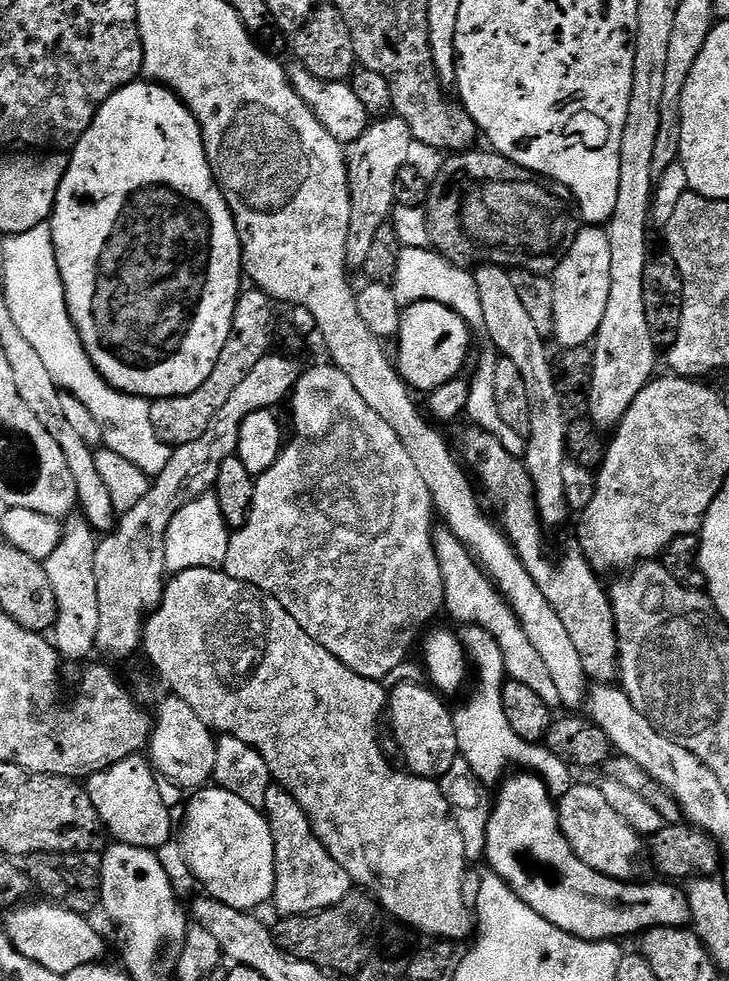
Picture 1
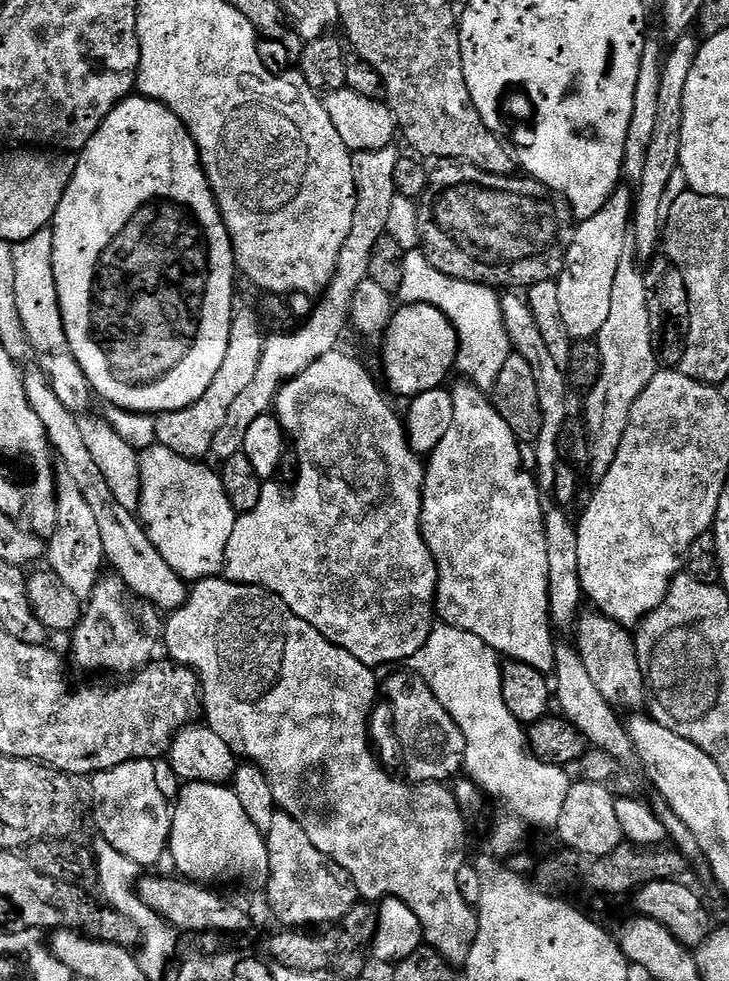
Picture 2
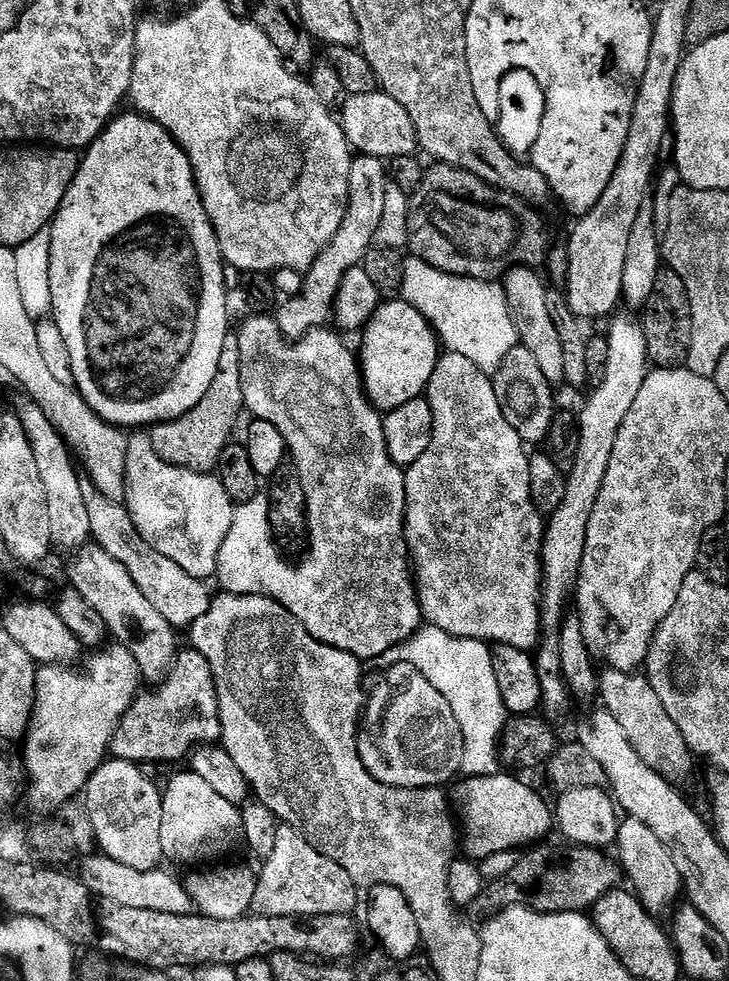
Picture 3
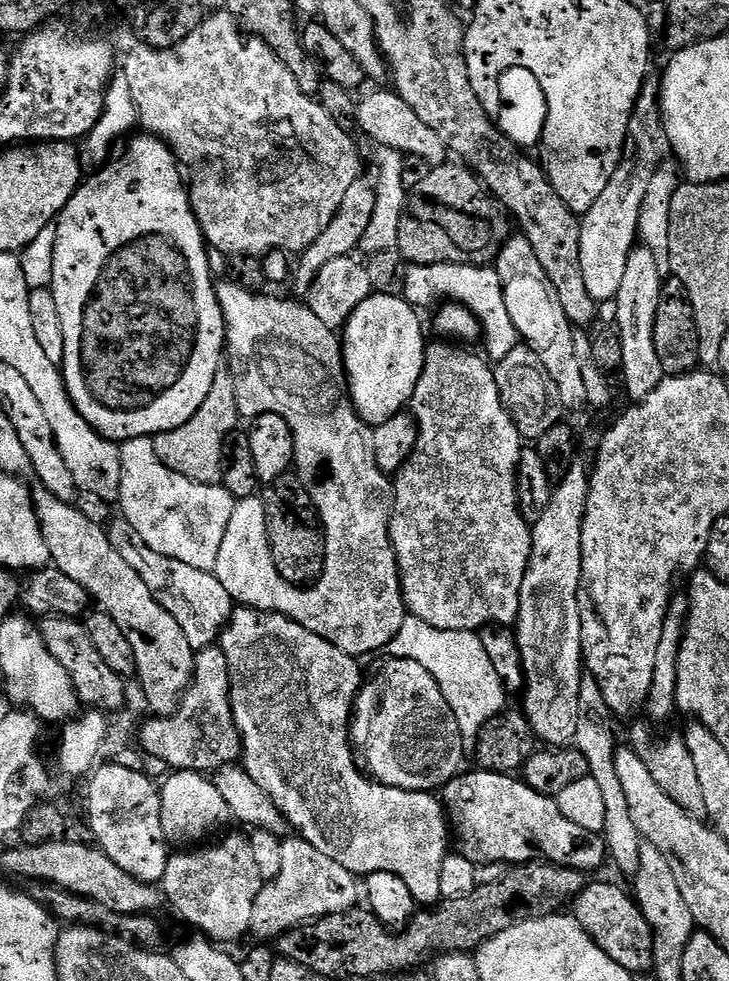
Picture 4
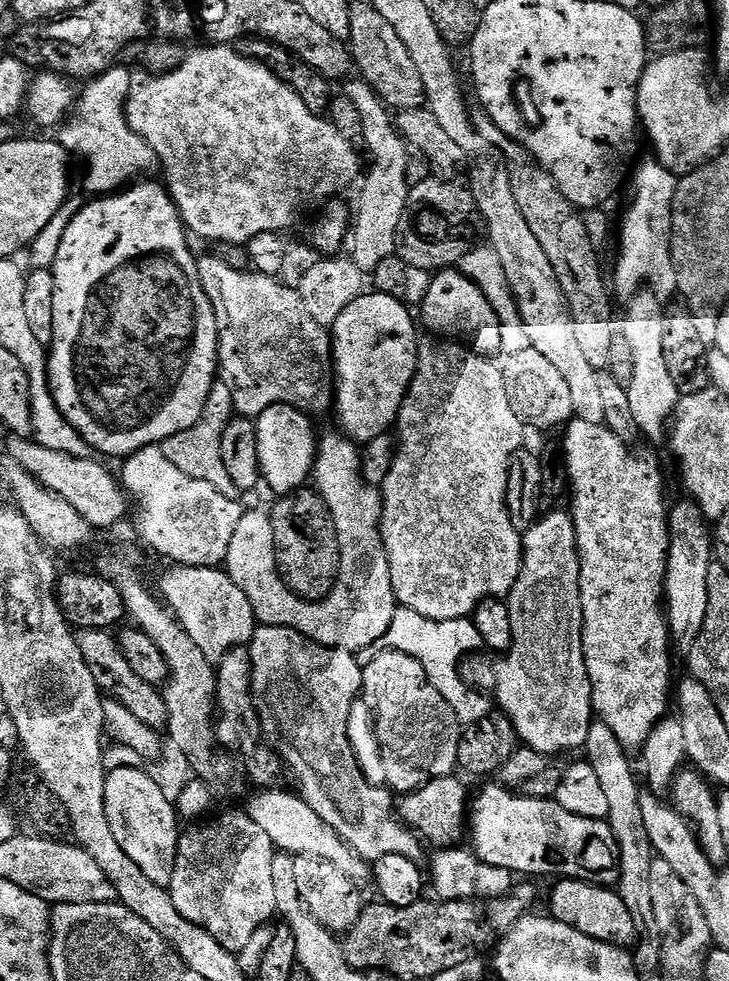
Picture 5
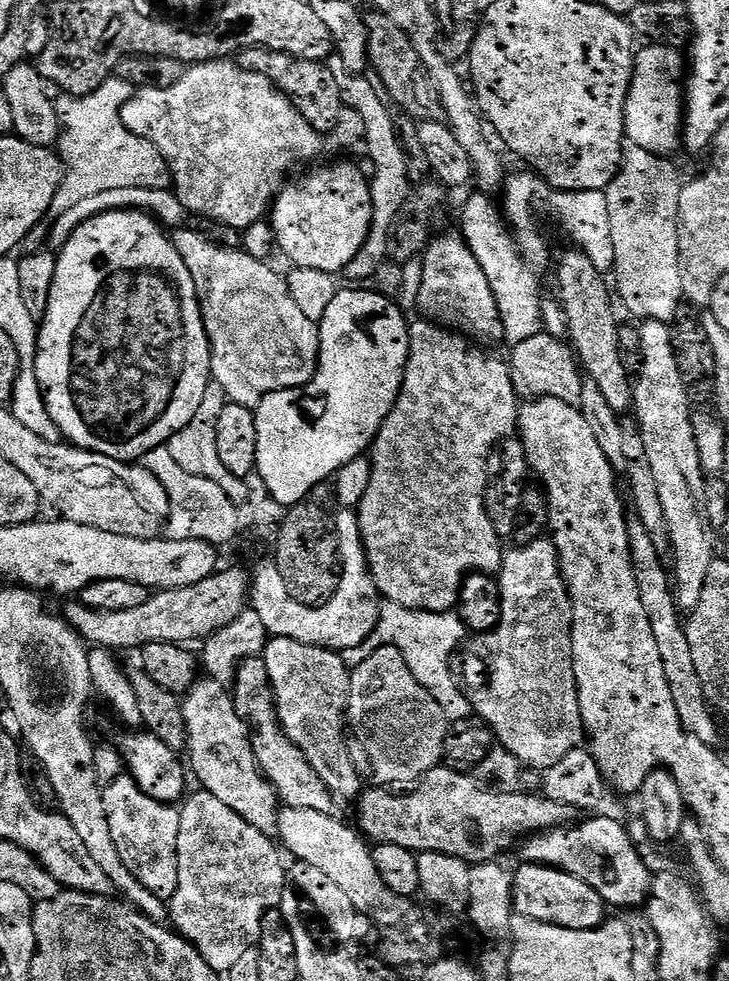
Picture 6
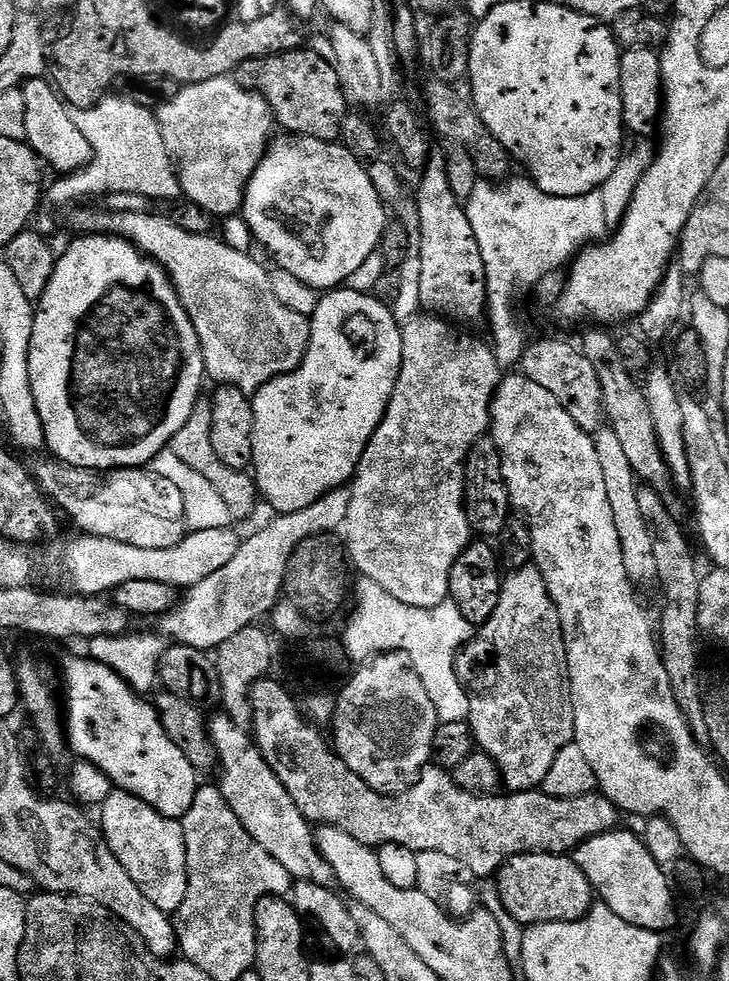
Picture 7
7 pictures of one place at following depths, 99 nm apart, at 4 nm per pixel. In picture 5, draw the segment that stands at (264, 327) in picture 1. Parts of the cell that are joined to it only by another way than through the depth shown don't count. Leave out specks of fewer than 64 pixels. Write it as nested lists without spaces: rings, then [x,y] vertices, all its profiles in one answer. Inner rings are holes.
[[[217,379],[206,398],[206,406],[202,406],[202,418],[198,418],[190,430],[182,430],[166,438],[159,447],[168,461],[177,470],[182,470],[182,474],[190,474],[190,478],[198,478],[198,482],[214,486],[214,490],[218,490],[218,494],[226,494],[226,498],[240,500],[242,493],[236,489],[234,482],[230,482],[230,473],[222,463],[222,430],[226,430],[235,412],[234,394],[230,394],[230,386],[226,386],[224,380]]]

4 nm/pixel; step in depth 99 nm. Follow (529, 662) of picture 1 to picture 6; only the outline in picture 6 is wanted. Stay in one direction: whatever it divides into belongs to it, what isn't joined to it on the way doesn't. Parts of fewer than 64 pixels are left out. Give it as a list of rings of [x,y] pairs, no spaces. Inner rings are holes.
[[[423,318],[413,319],[408,326],[408,361],[404,367],[404,381],[400,387],[398,398],[382,426],[378,430],[376,439],[372,441],[370,459],[372,473],[370,486],[366,486],[366,498],[362,498],[359,508],[355,509],[358,526],[362,534],[362,542],[366,550],[368,565],[381,597],[389,604],[397,604],[403,608],[413,608],[415,612],[450,612],[457,607],[460,599],[460,587],[464,579],[473,572],[496,574],[500,565],[504,563],[505,549],[500,548],[502,538],[494,530],[484,506],[484,491],[488,481],[488,459],[492,449],[502,440],[509,439],[518,428],[518,397],[514,390],[512,371],[502,359],[495,360],[487,356],[487,351],[473,346],[463,336],[450,332],[431,320]]]

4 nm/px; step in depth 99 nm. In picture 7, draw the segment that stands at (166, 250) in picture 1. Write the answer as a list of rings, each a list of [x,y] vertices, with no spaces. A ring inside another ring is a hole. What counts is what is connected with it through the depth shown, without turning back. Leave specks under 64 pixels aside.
[[[84,234],[76,238],[64,253],[59,253],[50,286],[46,286],[46,294],[42,294],[34,311],[36,317],[30,334],[30,390],[34,390],[34,402],[42,418],[47,451],[52,451],[49,453],[61,464],[75,468],[95,468],[98,472],[109,473],[118,468],[144,468],[151,465],[153,458],[171,445],[174,434],[186,426],[186,418],[190,418],[196,401],[201,399],[200,387],[206,381],[198,334],[167,272],[155,260],[145,256],[131,240],[107,234]]]

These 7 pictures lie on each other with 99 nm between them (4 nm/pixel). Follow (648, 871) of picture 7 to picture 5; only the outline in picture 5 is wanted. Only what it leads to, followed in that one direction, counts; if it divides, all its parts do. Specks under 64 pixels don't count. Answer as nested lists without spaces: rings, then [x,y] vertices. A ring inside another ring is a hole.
[[[488,782],[480,793],[475,793],[474,799],[470,804],[467,827],[470,829],[470,840],[472,836],[471,847],[474,849],[476,859],[481,864],[489,864],[492,867],[504,867],[513,874],[519,874],[524,878],[536,878],[532,876],[552,876],[551,878],[563,878],[565,880],[585,880],[591,884],[603,884],[612,886],[617,883],[619,878],[619,846],[616,845],[614,834],[607,820],[591,820],[590,818],[578,818],[578,814],[570,814],[570,810],[562,810],[562,806],[555,798],[550,800],[539,800],[538,798],[526,798],[525,796],[514,796],[507,788],[501,788],[499,783]]]

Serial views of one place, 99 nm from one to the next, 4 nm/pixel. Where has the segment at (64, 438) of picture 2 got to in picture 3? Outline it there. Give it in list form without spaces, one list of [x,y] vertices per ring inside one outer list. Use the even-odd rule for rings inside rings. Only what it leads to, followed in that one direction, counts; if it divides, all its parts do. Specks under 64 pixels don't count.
[[[86,474],[81,475],[80,485],[82,486],[82,498],[86,501],[86,511],[90,518],[91,539],[110,558],[122,562],[126,566],[126,571],[130,573],[130,578],[138,582],[138,590],[146,594],[146,599],[154,605],[154,610],[170,622],[170,626],[177,630],[191,629],[192,624],[210,610],[214,599],[213,593],[208,593],[208,584],[205,581],[194,578],[178,566],[178,562],[170,562],[166,554],[158,554],[142,534],[138,534],[138,526],[130,518],[127,507],[119,500],[106,498],[98,490],[98,486]]]

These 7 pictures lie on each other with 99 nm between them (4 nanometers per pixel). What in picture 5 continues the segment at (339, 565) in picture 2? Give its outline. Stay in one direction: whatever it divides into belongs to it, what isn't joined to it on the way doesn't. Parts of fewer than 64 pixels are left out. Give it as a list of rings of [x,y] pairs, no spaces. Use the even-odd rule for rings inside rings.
[[[205,254],[201,255],[196,261],[196,279],[200,281],[202,290],[206,294],[206,298],[210,298],[212,309],[216,315],[216,326],[218,328],[218,350],[216,351],[216,359],[218,361],[218,376],[226,382],[226,386],[230,386],[230,394],[234,394],[234,406],[239,415],[249,418],[259,418],[271,404],[288,404],[292,408],[299,408],[302,412],[309,414],[317,414],[316,412],[324,412],[333,407],[334,396],[330,389],[334,384],[334,361],[332,358],[332,337],[329,329],[321,326],[318,322],[314,322],[314,318],[310,318],[310,313],[306,311],[306,306],[302,302],[299,291],[295,287],[287,288],[275,276],[264,276],[255,270],[242,271],[232,270],[225,263],[220,261],[218,257]],[[337,434],[337,436],[321,435],[319,437],[316,450],[316,466],[312,469],[310,480],[314,485],[315,491],[319,492],[321,498],[324,499],[326,506],[330,510],[332,521],[334,522],[334,530],[336,531],[336,537],[338,538],[338,546],[340,547],[340,573],[336,575],[336,585],[332,587],[332,592],[329,596],[324,597],[324,599],[319,600],[316,603],[308,603],[307,601],[300,599],[300,597],[296,596],[293,592],[288,591],[286,585],[282,583],[273,582],[273,584],[268,584],[268,570],[270,574],[270,524],[266,519],[265,513],[263,516],[260,512],[245,511],[243,515],[241,515],[238,527],[234,529],[234,538],[230,538],[230,550],[228,551],[228,559],[226,561],[228,577],[236,583],[238,590],[242,590],[242,594],[246,594],[246,598],[250,598],[250,606],[254,610],[256,619],[261,625],[293,628],[294,631],[300,632],[303,636],[310,638],[316,644],[325,644],[328,648],[341,648],[342,650],[346,650],[353,654],[362,651],[363,648],[372,648],[373,646],[376,646],[376,644],[379,645],[381,641],[383,641],[386,630],[390,630],[390,622],[394,618],[394,614],[398,607],[394,588],[390,582],[390,566],[388,565],[388,559],[386,558],[386,550],[380,541],[380,494],[373,485],[364,482],[364,476],[360,473],[361,455],[361,449],[357,447],[349,437],[343,434]]]

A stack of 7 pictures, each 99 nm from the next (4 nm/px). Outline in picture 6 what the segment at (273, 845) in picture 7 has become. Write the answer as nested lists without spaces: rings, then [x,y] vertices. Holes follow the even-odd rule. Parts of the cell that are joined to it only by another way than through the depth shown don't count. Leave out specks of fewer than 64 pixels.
[[[207,678],[197,679],[196,685],[187,692],[182,700],[184,706],[184,739],[186,741],[186,760],[190,765],[190,772],[196,775],[196,780],[203,791],[214,794],[218,802],[230,806],[238,818],[242,818],[268,837],[277,835],[276,823],[280,817],[281,803],[272,784],[264,773],[260,771],[256,755],[252,749],[252,740],[248,736],[248,727],[242,722],[236,704],[232,701],[231,691],[225,685]]]

